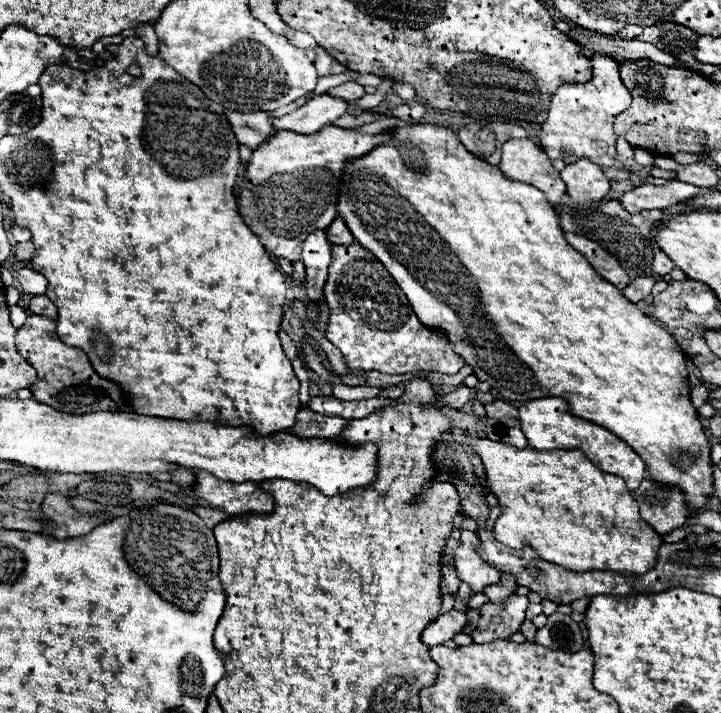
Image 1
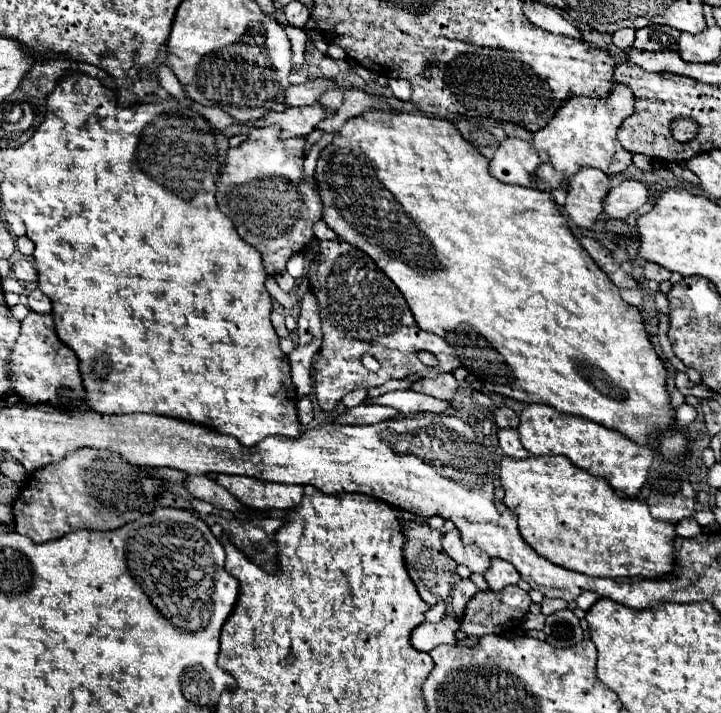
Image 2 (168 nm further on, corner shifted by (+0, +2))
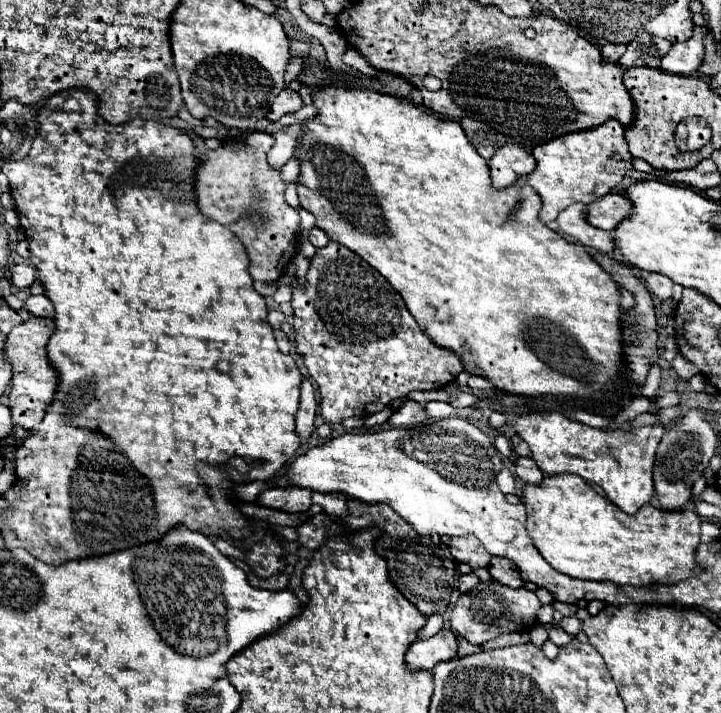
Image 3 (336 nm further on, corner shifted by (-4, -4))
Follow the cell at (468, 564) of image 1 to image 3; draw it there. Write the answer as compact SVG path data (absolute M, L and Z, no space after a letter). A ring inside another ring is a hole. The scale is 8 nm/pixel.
M472 534L462 536L462 538L452 538L450 552L452 552L456 562L464 562L472 570L486 568L490 564L490 558L492 558L490 552L484 546L480 546L476 536L472 536Z

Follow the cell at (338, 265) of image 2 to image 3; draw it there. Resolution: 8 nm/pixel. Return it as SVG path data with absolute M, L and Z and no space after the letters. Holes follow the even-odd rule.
M330 242L316 250L310 258L310 270L306 274L306 288L300 282L292 284L292 308L294 308L294 344L296 354L304 358L308 374L318 384L320 414L328 424L340 424L350 416L370 416L398 398L404 398L414 390L436 390L454 382L464 370L460 358L438 344L434 344L416 324L408 312L402 296L388 284L388 280L376 272L358 254Z

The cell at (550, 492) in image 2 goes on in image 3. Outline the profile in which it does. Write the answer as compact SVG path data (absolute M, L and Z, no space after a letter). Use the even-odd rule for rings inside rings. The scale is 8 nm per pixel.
M544 476L540 486L526 484L522 504L528 508L528 534L542 558L558 572L582 580L656 586L676 584L702 568L696 562L702 518L692 508L662 510L646 504L636 516L620 512L580 476Z

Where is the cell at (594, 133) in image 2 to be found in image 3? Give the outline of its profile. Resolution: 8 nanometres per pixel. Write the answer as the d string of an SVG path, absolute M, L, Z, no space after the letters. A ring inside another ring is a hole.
M608 120L608 124L602 124L600 128L592 128L592 132L560 136L546 146L536 146L532 154L536 158L536 170L526 174L522 180L540 194L540 220L544 224L556 220L556 216L568 208L568 204L590 204L610 194L624 180L628 170L632 170L632 156L628 152L624 128L614 120Z

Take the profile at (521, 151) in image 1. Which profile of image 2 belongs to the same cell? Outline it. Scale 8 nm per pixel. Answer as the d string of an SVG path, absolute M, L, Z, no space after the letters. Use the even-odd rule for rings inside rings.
M506 138L490 160L490 172L504 184L536 188L538 184L534 174L544 162L548 162L546 152L538 152L526 140Z

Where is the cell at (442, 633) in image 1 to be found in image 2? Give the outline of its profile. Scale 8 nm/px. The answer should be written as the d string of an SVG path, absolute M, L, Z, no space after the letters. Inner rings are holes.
M446 614L440 622L432 624L432 622L422 622L422 626L418 626L412 636L410 636L410 642L416 650L420 652L430 652L434 646L438 644L456 644L456 630L458 630L460 622Z

